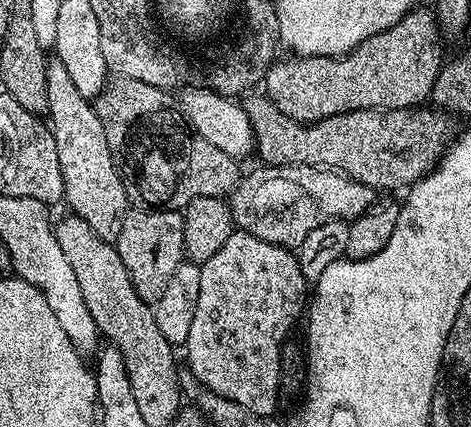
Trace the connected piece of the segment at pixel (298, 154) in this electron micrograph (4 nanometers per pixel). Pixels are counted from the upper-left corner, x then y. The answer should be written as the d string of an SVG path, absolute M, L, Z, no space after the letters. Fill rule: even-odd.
M265 93L251 94L244 106L254 130L256 155L263 164L308 165L340 171L375 189L406 189L417 183L438 166L448 143L443 116L426 105L397 107L394 111L349 111L315 123L296 122Z

